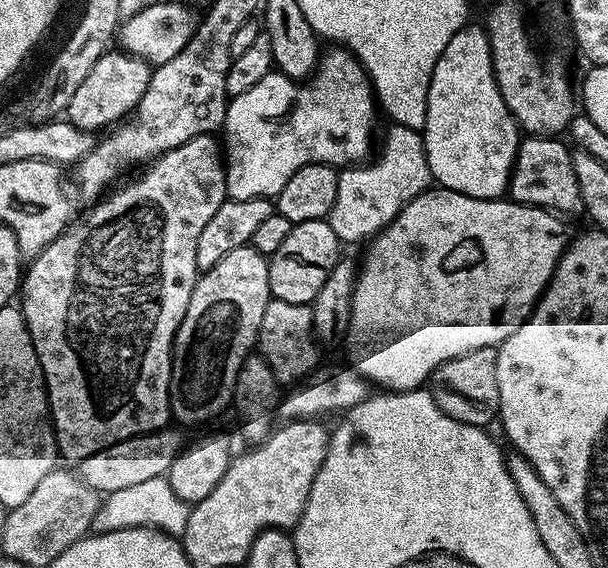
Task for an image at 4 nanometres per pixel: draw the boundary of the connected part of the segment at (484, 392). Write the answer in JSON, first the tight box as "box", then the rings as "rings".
{"box":[428,347,500,426],"rings":[[[480,347],[476,351],[468,351],[468,355],[448,359],[448,363],[440,363],[440,367],[436,367],[436,371],[430,376],[428,382],[428,391],[432,395],[436,407],[440,407],[440,411],[444,411],[444,415],[465,425],[489,426],[489,421],[498,417],[500,407],[500,386],[496,384],[497,354],[498,350],[495,347]]]}

